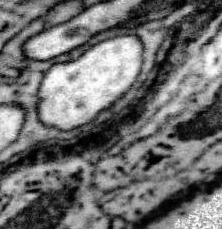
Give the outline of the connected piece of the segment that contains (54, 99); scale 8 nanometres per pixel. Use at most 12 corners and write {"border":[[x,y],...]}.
{"border":[[137,34],[49,68],[39,120],[91,122],[141,72]]}

